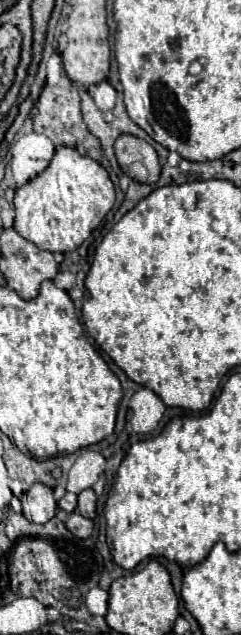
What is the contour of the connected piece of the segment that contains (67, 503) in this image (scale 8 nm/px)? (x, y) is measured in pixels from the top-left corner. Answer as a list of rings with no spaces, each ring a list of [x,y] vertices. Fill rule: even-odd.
[[[66,492],[66,494],[58,500],[58,506],[70,514],[70,512],[74,512],[76,506],[78,506],[78,496],[72,494],[72,492]]]

